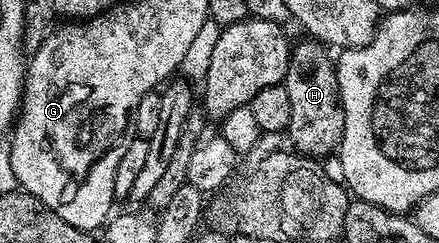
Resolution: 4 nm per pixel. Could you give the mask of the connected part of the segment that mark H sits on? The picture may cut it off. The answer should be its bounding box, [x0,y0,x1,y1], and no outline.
[283,38,343,158]

